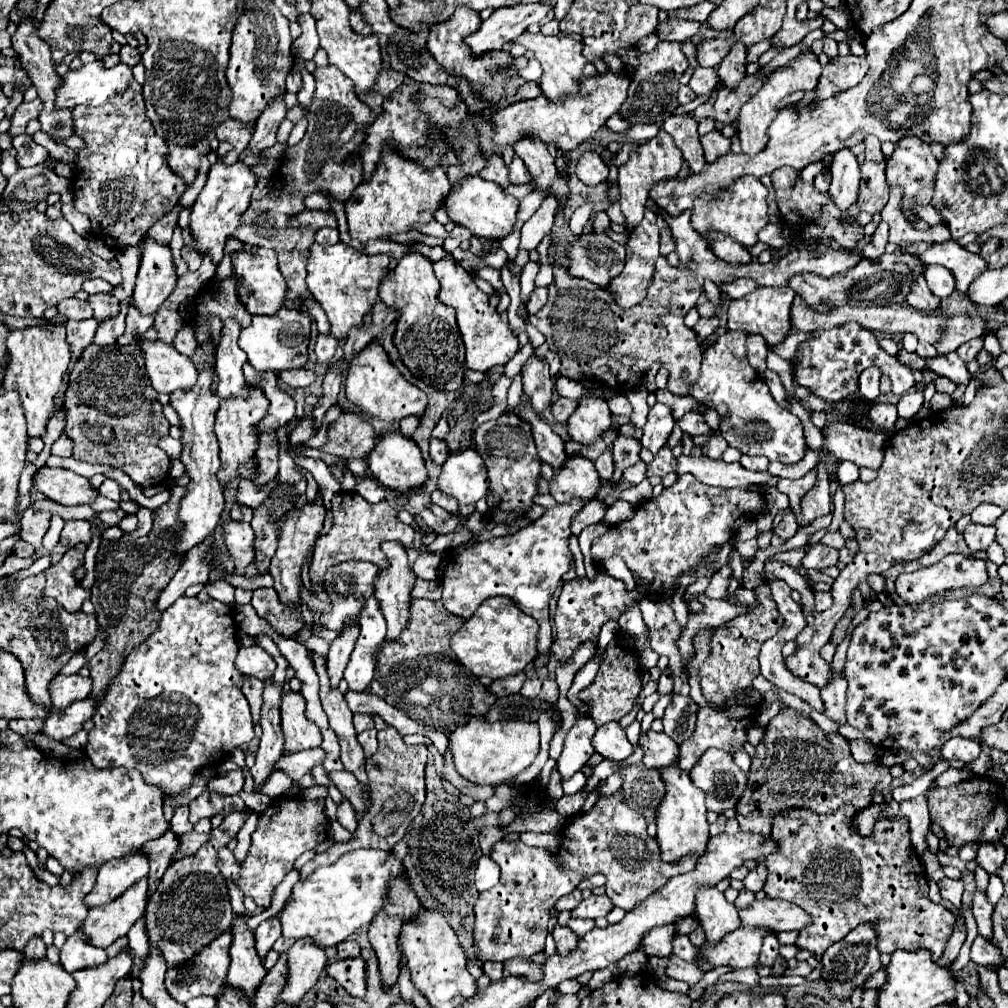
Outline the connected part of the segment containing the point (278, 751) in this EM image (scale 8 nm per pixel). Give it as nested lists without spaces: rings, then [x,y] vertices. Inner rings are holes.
[[[272,678],[264,682],[264,704],[262,704],[262,738],[256,754],[256,764],[250,768],[254,786],[262,788],[268,776],[274,772],[276,762],[282,758],[284,734],[280,728],[280,696],[282,690],[272,686]]]

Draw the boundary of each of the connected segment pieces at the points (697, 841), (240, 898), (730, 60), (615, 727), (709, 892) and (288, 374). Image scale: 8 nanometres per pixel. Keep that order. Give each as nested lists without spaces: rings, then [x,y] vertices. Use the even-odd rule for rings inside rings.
[[[676,766],[672,768],[662,768],[664,784],[666,784],[666,796],[664,804],[660,804],[660,812],[656,818],[658,824],[658,846],[660,846],[660,858],[664,862],[680,862],[684,856],[694,854],[694,856],[704,856],[708,850],[710,842],[710,832],[708,832],[708,822],[706,822],[706,806],[704,806],[704,792],[700,792],[688,772],[680,772]]]
[[[228,884],[230,886],[230,904],[232,910],[236,912],[236,916],[248,916],[246,908],[244,908],[244,894],[240,892],[240,888],[236,884]]]
[[[736,44],[736,48],[732,48],[732,52],[718,66],[718,76],[722,84],[730,90],[736,88],[738,82],[746,76],[746,64],[746,46]]]
[[[616,720],[598,728],[592,746],[610,760],[624,760],[634,752],[634,746],[626,738],[626,730]]]
[[[700,888],[700,892],[696,892],[696,916],[700,918],[710,944],[718,944],[726,934],[740,926],[738,908],[726,902],[724,894],[716,888]]]
[[[286,370],[286,372],[280,372],[278,378],[288,384],[290,388],[304,388],[308,384],[312,384],[314,380],[314,372],[312,370]]]

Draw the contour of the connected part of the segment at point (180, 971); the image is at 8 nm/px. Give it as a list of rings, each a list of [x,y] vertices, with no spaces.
[[[224,932],[224,936],[218,936],[208,948],[202,948],[184,968],[172,968],[166,972],[166,990],[174,1000],[180,1004],[186,1004],[190,998],[196,996],[220,996],[224,992],[224,980],[230,968],[230,944],[232,944],[232,932]]]

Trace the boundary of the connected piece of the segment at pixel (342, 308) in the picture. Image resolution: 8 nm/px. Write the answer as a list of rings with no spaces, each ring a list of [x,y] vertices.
[[[338,242],[334,246],[314,244],[310,248],[306,284],[314,298],[326,310],[330,332],[338,340],[344,340],[354,326],[362,326],[364,318],[372,312],[374,304],[378,302],[378,288],[390,276],[388,262],[390,258],[386,254],[366,256],[344,242]]]

